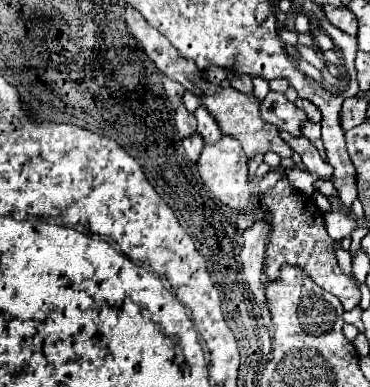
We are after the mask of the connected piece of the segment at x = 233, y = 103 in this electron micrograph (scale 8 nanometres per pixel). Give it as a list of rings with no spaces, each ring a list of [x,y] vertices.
[[[204,78],[196,80],[196,86],[200,90],[204,90],[204,98],[200,100],[200,104],[204,104],[220,122],[220,128],[224,134],[234,136],[242,148],[246,150],[246,154],[266,154],[266,152],[276,152],[282,158],[284,156],[292,156],[294,150],[290,150],[290,146],[286,146],[286,142],[280,138],[280,130],[278,126],[270,126],[268,122],[262,122],[262,116],[258,114],[260,110],[260,100],[256,100],[254,94],[244,94],[244,92],[236,92],[234,88],[222,88],[216,84],[210,84]]]

